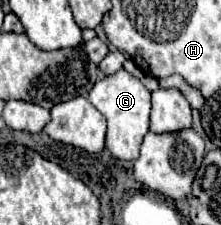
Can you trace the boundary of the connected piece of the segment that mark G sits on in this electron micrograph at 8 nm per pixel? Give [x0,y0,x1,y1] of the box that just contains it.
[87,69,151,161]

